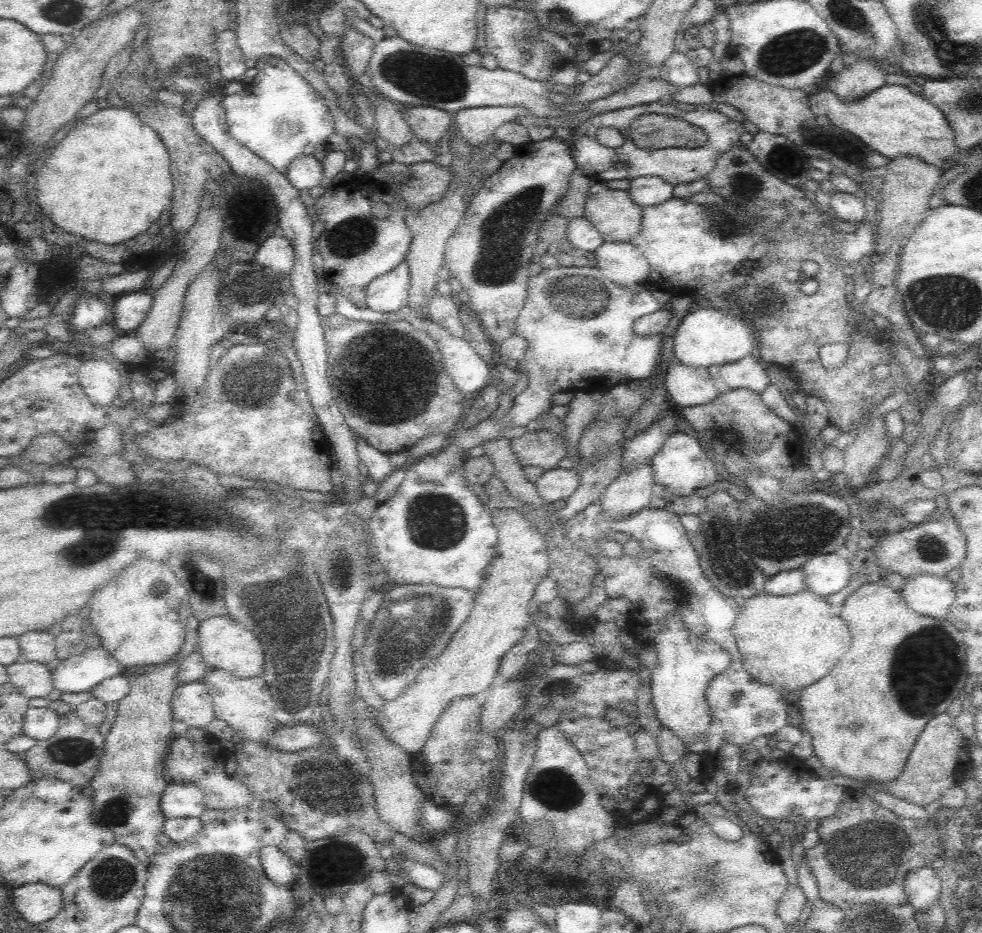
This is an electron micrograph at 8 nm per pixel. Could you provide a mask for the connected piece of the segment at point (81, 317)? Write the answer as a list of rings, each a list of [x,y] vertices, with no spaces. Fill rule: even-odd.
[[[84,293],[70,315],[70,329],[81,334],[90,328],[98,327],[102,322],[107,322],[111,313],[112,308],[98,295]]]

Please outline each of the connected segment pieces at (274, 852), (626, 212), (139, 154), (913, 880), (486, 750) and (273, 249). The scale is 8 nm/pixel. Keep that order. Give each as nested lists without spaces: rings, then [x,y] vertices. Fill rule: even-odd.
[[[265,846],[260,849],[259,853],[263,871],[272,882],[294,886],[295,863],[282,849],[277,846]]]
[[[602,190],[587,199],[584,216],[603,236],[604,242],[633,242],[642,226],[642,206],[630,199],[630,192],[624,190]]]
[[[102,108],[90,118],[79,118],[76,126],[62,142],[58,142],[52,154],[47,152],[33,168],[34,172],[40,170],[36,176],[38,206],[56,226],[102,244],[120,244],[146,232],[170,204],[174,196],[170,152],[162,144],[160,136],[136,114],[128,108]]]
[[[922,866],[906,874],[903,890],[909,904],[915,910],[925,912],[936,900],[939,901],[941,878],[936,869],[931,866]]]
[[[482,697],[454,698],[432,727],[425,746],[411,756],[414,782],[442,808],[461,808],[466,798],[480,786],[495,788],[496,781],[490,776],[496,766],[501,767],[496,759],[498,739],[482,731],[481,710]]]
[[[270,235],[256,250],[255,264],[289,275],[294,268],[295,252],[285,236]]]

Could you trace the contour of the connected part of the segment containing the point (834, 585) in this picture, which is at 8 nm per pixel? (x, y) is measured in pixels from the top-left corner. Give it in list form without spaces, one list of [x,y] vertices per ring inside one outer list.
[[[844,552],[817,554],[809,558],[801,569],[806,588],[820,596],[840,592],[850,582],[851,566]]]

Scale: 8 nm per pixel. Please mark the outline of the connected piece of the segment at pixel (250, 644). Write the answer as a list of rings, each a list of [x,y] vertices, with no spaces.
[[[212,616],[201,621],[197,631],[197,650],[204,665],[209,669],[221,669],[242,679],[255,678],[263,674],[264,650],[258,638],[238,621],[228,616]]]

